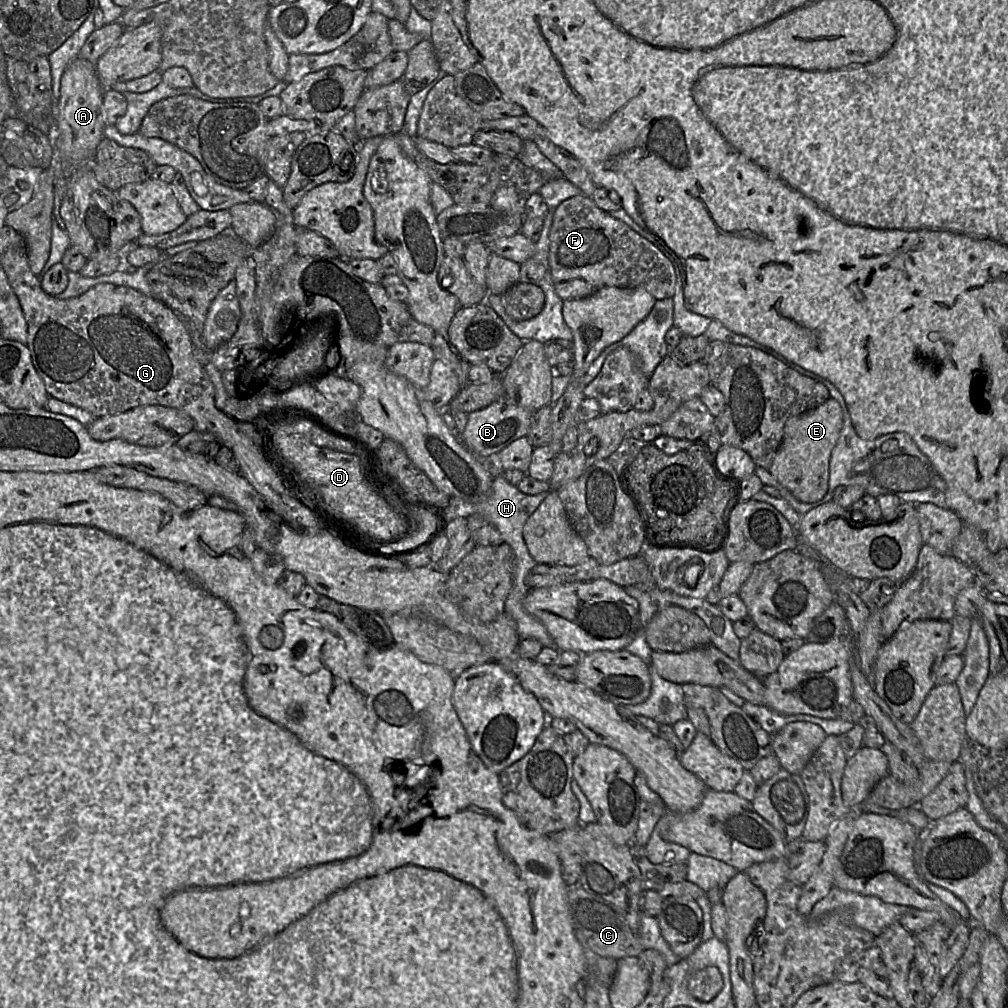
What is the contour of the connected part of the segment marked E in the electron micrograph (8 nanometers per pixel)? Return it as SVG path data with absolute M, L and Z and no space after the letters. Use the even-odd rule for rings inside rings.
M830 397L824 403L787 419L782 442L773 458L769 473L799 501L805 503L822 499L828 490L829 461L843 426L843 412L837 400Z

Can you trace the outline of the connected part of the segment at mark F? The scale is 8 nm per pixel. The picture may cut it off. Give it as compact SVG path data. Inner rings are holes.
M587 195L571 197L555 208L550 230L549 264L555 291L563 301L586 298L606 287L641 287L657 300L672 298L675 293L677 275L671 259L656 244L600 209Z

